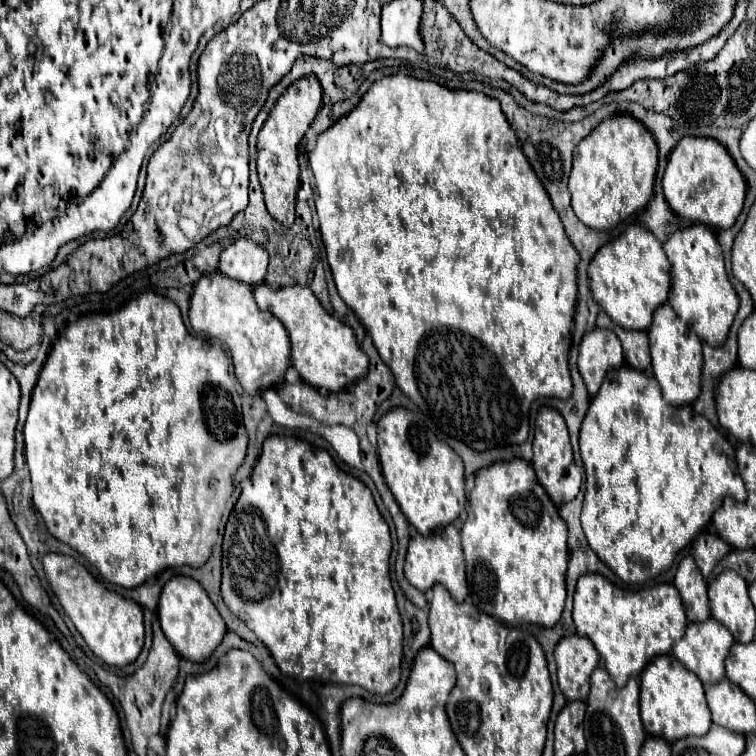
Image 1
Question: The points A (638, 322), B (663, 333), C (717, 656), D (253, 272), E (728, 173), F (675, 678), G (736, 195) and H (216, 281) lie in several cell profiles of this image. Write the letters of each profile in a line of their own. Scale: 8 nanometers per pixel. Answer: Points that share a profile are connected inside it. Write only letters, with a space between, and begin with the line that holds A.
A
B
C
D
E G
F
H

